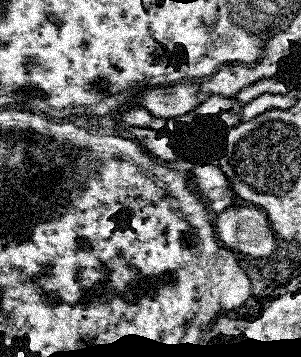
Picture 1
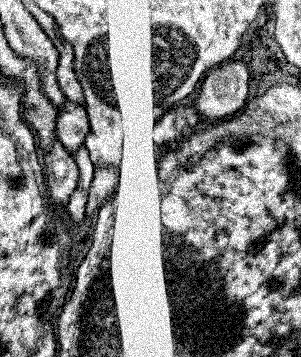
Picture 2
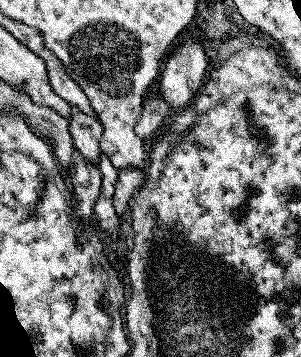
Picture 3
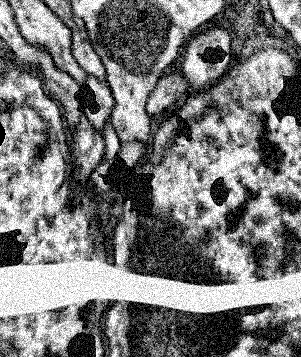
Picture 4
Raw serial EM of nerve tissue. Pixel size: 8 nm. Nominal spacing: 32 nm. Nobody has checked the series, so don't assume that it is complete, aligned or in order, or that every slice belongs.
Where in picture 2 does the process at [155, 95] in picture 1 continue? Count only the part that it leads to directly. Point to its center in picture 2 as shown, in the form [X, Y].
[62, 172]

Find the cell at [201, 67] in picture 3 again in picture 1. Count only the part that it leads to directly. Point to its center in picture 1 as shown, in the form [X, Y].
[244, 229]

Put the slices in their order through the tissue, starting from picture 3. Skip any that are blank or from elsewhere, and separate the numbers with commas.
3, 4, 2, 1

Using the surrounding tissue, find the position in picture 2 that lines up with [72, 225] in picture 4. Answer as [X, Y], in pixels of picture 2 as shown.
[40, 257]

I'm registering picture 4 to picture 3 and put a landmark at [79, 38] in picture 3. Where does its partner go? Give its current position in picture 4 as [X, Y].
[110, 8]

